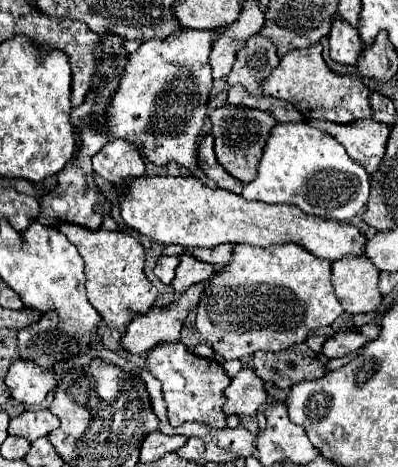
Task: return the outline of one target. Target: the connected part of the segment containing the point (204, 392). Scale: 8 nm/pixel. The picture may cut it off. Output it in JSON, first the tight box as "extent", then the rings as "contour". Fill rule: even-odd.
{"extent":[147,341,231,429],"contour":[[[181,341],[161,343],[149,353],[147,369],[163,383],[163,397],[169,409],[169,423],[173,427],[185,421],[205,421],[217,429],[225,427],[225,413],[221,407],[225,405],[227,397],[223,391],[229,387],[231,379],[215,359],[203,359],[189,353]]]}

